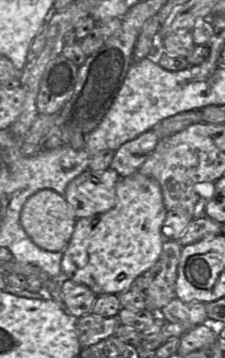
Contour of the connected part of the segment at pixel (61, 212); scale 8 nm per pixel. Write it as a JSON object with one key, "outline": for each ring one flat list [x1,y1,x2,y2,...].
{"outline":[[51,189,29,197,20,214,20,223,30,239,50,252,64,252,76,221,75,212,65,197]]}

